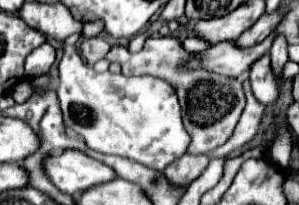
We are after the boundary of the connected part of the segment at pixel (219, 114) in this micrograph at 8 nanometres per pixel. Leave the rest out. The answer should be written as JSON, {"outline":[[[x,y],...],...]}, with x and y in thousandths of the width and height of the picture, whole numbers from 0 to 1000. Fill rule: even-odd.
{"outline":[[[505,176],[485,195],[465,254],[431,254],[418,224],[378,224],[358,263],[371,302],[398,302],[411,322],[411,361],[505,361],[525,380],[559,390],[599,459],[605,537],[612,537],[612,605],[639,663],[632,751],[699,751],[739,702],[753,702],[819,527],[819,459],[813,420],[793,380],[753,380],[712,361],[686,332],[639,341],[625,332],[632,293],[652,283],[652,254],[625,254],[599,185],[585,176]],[[759,429],[759,439],[753,439]]]}

